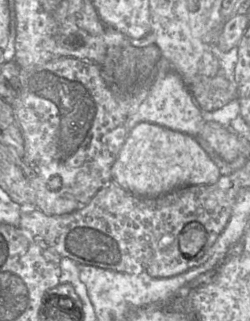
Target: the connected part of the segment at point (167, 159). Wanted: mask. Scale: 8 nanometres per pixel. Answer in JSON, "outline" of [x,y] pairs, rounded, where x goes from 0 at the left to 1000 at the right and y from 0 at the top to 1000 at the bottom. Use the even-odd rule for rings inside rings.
{"outline":[[[596,380],[544,386],[512,414],[444,520],[444,564],[556,614],[628,614],[700,589],[852,573],[880,555],[872,514],[752,417]]]}

